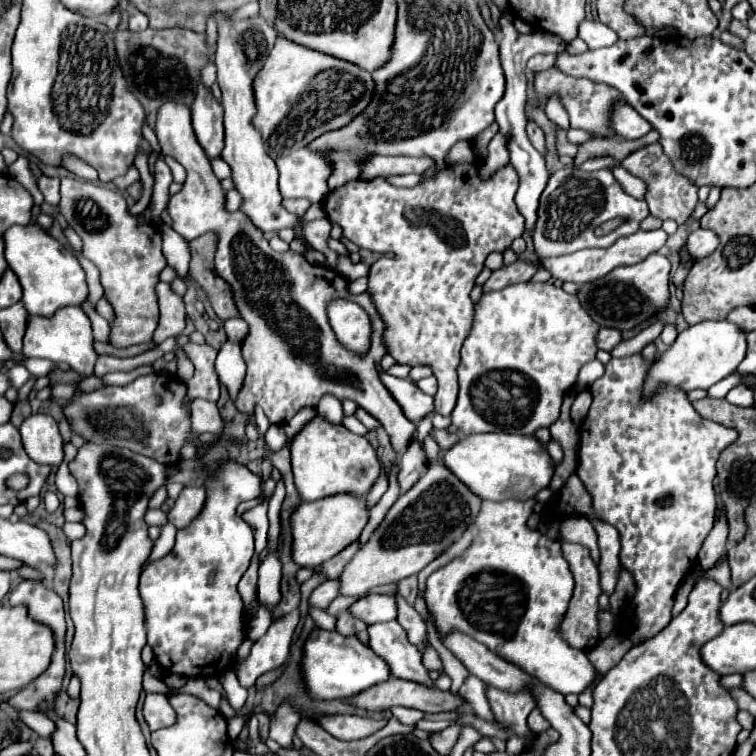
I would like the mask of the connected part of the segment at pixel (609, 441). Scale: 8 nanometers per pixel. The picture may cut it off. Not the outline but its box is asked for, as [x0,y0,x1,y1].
[576,354,738,646]

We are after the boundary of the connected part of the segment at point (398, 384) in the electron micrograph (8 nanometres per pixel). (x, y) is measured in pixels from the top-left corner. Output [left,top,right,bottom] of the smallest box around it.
[380,372,434,424]

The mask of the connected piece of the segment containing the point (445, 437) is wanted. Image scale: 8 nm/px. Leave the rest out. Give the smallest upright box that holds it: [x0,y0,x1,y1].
[430,430,458,450]

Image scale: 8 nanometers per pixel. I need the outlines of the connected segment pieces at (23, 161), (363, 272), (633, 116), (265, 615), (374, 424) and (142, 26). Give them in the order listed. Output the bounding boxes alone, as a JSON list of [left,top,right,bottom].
[[9,155,44,206],[336,256,370,281],[614,104,652,140],[246,607,272,641],[356,408,382,430],[128,10,148,32]]

